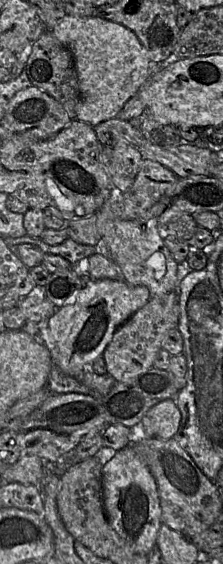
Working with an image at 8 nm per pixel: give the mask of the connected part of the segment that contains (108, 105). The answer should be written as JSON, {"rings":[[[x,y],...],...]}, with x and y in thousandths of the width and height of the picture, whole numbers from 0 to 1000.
{"rings":[[[283,28],[229,51],[233,60],[323,94],[350,133],[359,177],[341,188],[336,209],[417,225],[525,209],[561,183],[614,168],[628,156],[682,133],[691,110],[673,108],[655,87],[610,60],[561,46],[435,28]]]}

